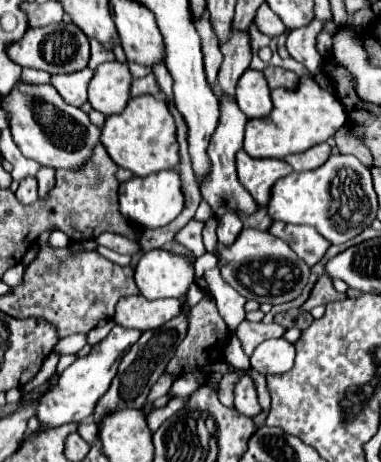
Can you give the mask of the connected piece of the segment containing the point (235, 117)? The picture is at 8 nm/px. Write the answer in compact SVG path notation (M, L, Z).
M227 98L221 102L221 118L219 118L219 126L211 138L211 146L209 146L209 158L211 158L211 174L207 176L207 182L203 182L201 186L201 194L203 200L213 208L215 218L223 216L227 212L243 212L243 214L255 214L259 210L257 202L251 198L251 194L247 194L247 190L239 184L237 180L237 170L235 170L235 154L237 150L243 146L243 130L245 130L245 122L247 116L239 110L239 106L235 104L233 98Z

